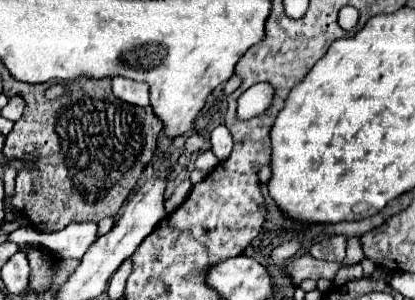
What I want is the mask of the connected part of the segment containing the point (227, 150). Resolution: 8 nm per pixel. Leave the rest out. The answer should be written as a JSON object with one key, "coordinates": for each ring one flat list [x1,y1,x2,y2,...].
{"coordinates":[[217,125,213,131,211,131,211,151,215,153,215,157,219,161,225,161,229,155,231,155,231,149,233,149,233,141,231,141,231,133,225,125]]}

